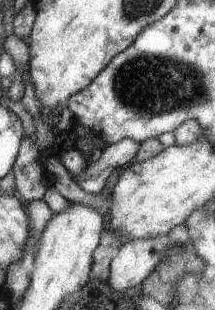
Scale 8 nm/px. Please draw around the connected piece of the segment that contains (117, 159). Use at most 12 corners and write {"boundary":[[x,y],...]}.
{"boundary":[[131,138],[102,146],[73,179],[86,192],[102,193],[108,176],[133,159]]}

